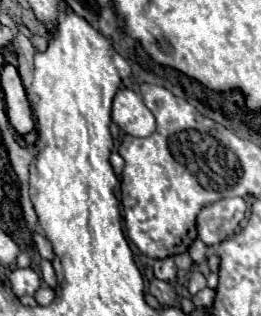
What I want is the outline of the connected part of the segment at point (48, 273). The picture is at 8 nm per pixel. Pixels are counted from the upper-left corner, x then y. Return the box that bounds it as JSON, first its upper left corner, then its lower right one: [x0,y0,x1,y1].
[40,260,58,288]

